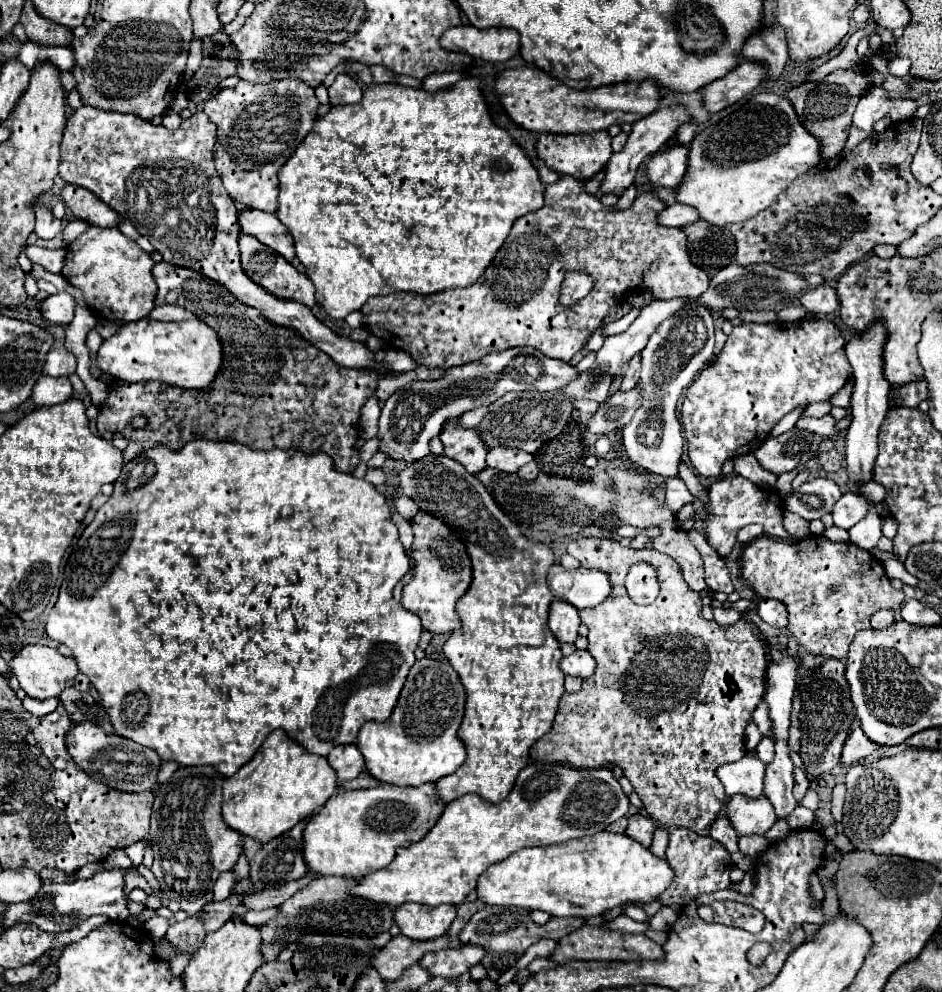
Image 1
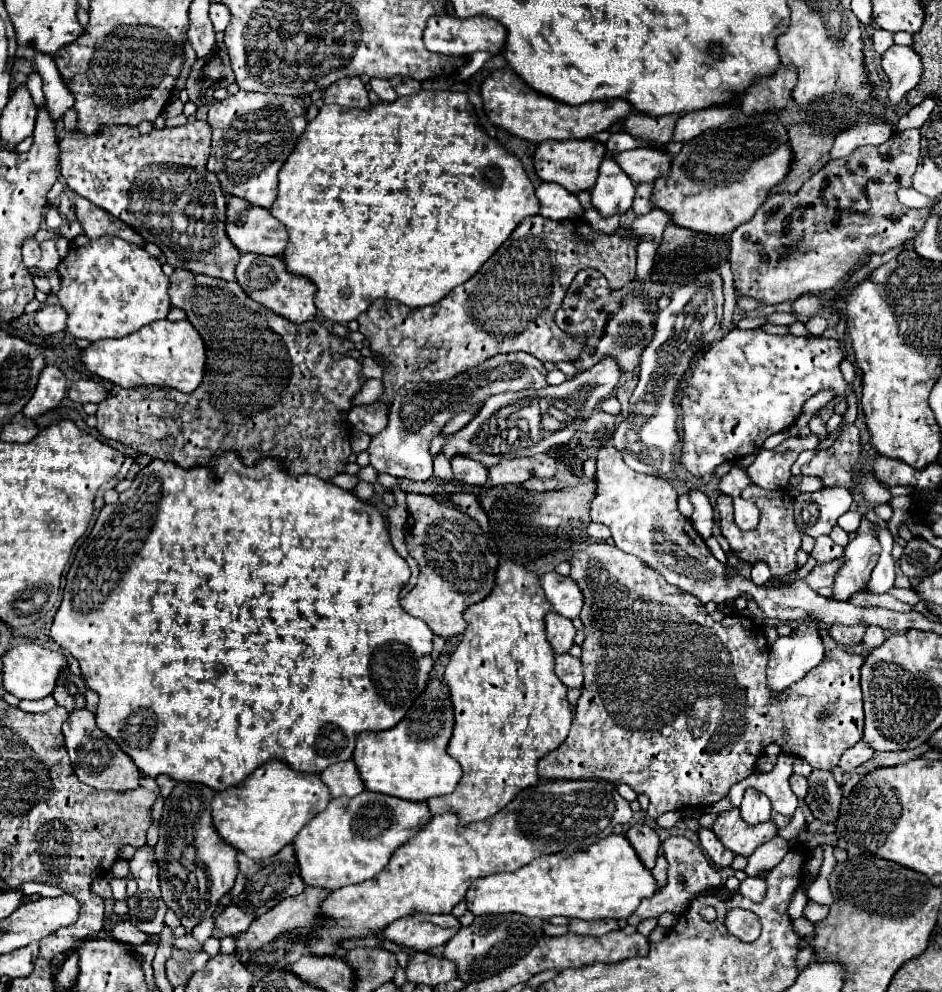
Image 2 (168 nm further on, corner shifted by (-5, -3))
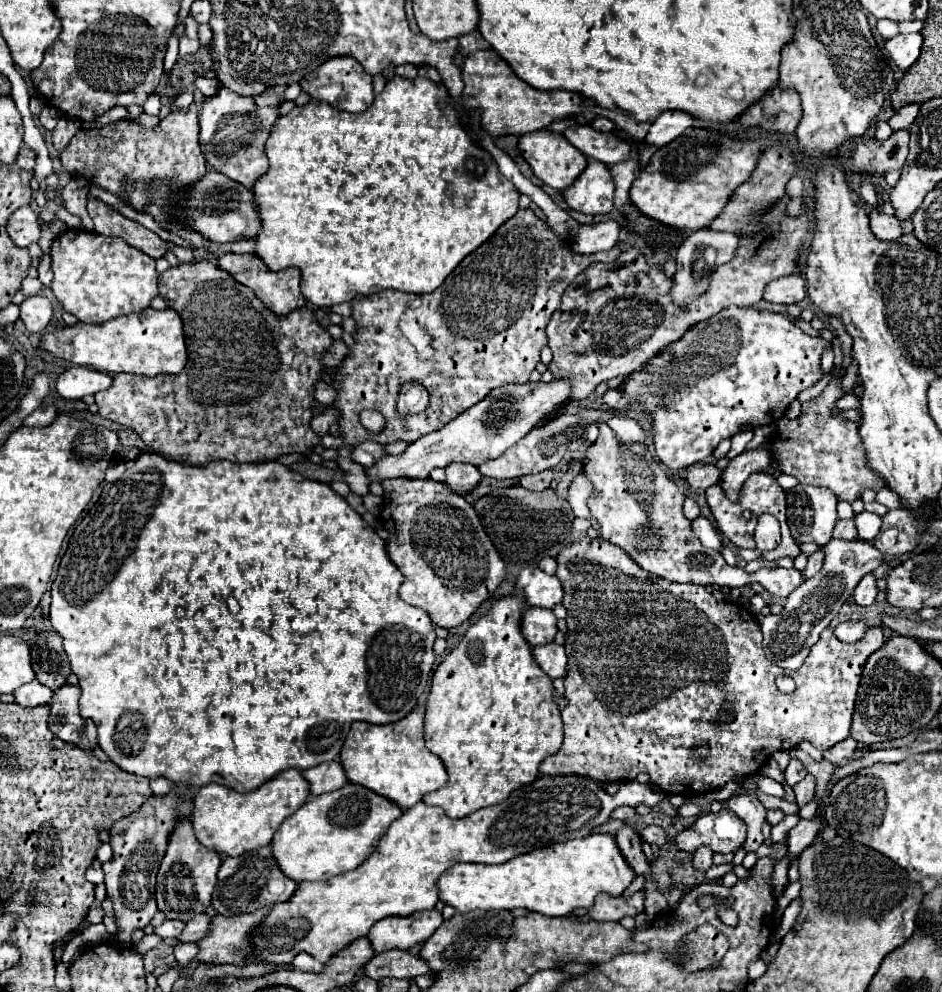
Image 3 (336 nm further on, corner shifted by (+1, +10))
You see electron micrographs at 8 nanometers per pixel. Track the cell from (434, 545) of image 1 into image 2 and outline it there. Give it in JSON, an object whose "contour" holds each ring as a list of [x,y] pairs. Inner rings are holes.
{"contour":[[[406,495],[408,521],[404,525],[410,555],[420,565],[418,583],[400,599],[400,605],[412,617],[420,617],[434,635],[444,639],[464,633],[466,621],[462,613],[482,601],[494,587],[496,555],[476,521],[456,511],[454,507],[436,501],[428,495]]]}

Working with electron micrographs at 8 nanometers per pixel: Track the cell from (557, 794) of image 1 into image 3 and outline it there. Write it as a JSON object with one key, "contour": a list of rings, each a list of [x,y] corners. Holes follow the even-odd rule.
{"contour":[[[540,776],[532,784],[522,790],[514,790],[502,804],[494,804],[490,808],[482,808],[466,818],[452,820],[438,806],[428,806],[418,802],[410,810],[404,810],[398,820],[390,824],[390,832],[380,838],[376,852],[372,852],[362,866],[350,870],[346,874],[338,874],[326,882],[300,882],[290,900],[276,904],[266,918],[252,932],[250,944],[254,948],[254,962],[274,962],[274,964],[290,964],[296,954],[306,952],[314,956],[318,962],[326,964],[330,954],[342,950],[346,942],[354,942],[354,938],[364,938],[368,930],[382,918],[388,916],[410,916],[414,912],[432,910],[438,902],[436,882],[442,872],[458,862],[480,862],[480,864],[504,864],[506,860],[574,838],[584,838],[592,828],[604,824],[616,806],[658,806],[664,800],[664,792],[652,784],[640,784],[636,780],[622,782],[614,796],[606,794],[604,788],[582,776]]]}

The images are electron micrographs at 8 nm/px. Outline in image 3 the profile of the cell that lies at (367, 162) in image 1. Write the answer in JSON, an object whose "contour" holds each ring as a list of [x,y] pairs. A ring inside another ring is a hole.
{"contour":[[[392,76],[386,82],[384,90],[376,96],[374,104],[358,114],[340,112],[330,104],[316,100],[300,108],[294,108],[290,114],[278,118],[278,122],[274,124],[274,130],[266,140],[266,154],[270,160],[268,172],[262,178],[258,178],[258,182],[252,188],[254,204],[262,222],[260,232],[254,238],[256,242],[254,254],[262,258],[262,262],[274,272],[284,270],[288,266],[296,266],[302,274],[300,280],[302,296],[318,308],[330,308],[340,302],[352,302],[360,294],[370,296],[382,290],[400,290],[410,294],[434,292],[472,250],[476,250],[482,242],[486,242],[506,220],[510,220],[518,212],[520,194],[514,188],[514,184],[500,174],[494,158],[484,148],[478,148],[470,140],[470,136],[466,134],[466,130],[458,120],[458,112],[450,100],[446,86],[426,78],[408,80],[402,76]]]}

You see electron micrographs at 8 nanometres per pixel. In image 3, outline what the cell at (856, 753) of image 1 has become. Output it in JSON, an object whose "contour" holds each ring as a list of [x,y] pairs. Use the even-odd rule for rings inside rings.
{"contour":[[[846,738],[846,740],[838,742],[836,746],[832,746],[830,750],[826,750],[826,752],[824,752],[824,758],[826,758],[828,762],[832,762],[832,764],[838,766],[840,762],[848,760],[856,750],[858,750],[858,742],[856,742],[854,738]]]}

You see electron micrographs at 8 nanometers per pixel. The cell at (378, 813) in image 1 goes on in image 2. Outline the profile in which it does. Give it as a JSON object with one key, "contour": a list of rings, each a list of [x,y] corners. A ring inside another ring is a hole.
{"contour":[[[364,791],[356,797],[334,797],[328,807],[318,813],[294,839],[296,859],[300,865],[300,877],[306,885],[312,887],[326,887],[330,891],[362,883],[378,875],[390,861],[392,853],[418,835],[432,819],[428,803],[408,803],[406,799],[396,799],[390,795],[376,795],[372,791]]]}

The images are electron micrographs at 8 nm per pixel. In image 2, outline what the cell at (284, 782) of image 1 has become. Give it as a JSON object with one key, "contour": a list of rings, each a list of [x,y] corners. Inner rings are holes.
{"contour":[[[272,759],[256,769],[242,785],[216,793],[212,801],[214,827],[224,841],[244,851],[252,859],[276,855],[284,845],[292,843],[298,831],[330,803],[332,795],[320,775],[292,771],[288,763]]]}

